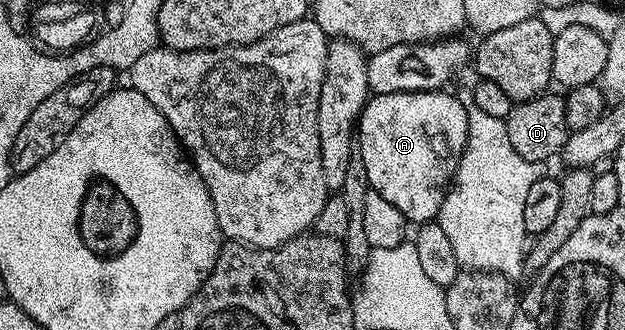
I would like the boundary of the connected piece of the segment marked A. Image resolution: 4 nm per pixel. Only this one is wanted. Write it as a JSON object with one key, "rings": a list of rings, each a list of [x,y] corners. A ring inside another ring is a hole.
{"rings":[[[442,89],[372,94],[360,113],[358,147],[362,152],[371,189],[376,190],[378,196],[386,196],[386,200],[390,200],[390,204],[394,204],[398,212],[402,212],[402,216],[412,224],[430,222],[439,215],[444,195],[466,148],[466,108],[461,99],[448,93],[447,89]]]}

